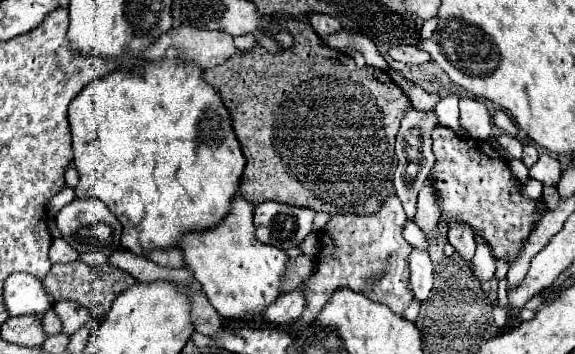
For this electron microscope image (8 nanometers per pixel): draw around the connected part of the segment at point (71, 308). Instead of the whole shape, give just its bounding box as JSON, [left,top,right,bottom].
[53,301,91,335]

